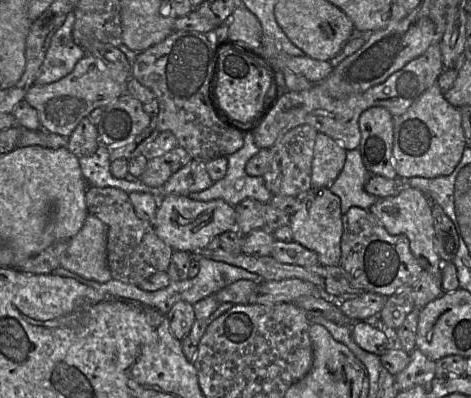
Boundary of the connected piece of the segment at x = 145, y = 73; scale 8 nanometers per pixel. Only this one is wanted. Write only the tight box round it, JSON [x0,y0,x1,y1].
[131,31,244,161]

